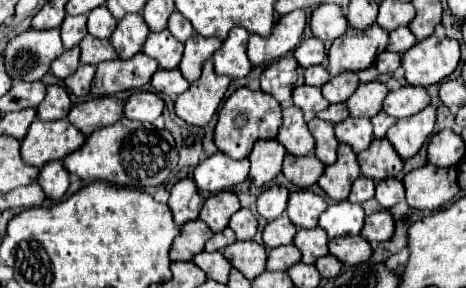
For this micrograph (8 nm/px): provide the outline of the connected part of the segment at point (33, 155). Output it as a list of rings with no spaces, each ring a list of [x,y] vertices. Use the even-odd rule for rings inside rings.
[[[35,119],[21,141],[21,157],[33,167],[43,167],[49,161],[63,159],[65,155],[77,151],[83,141],[85,135],[67,119],[51,123]]]

